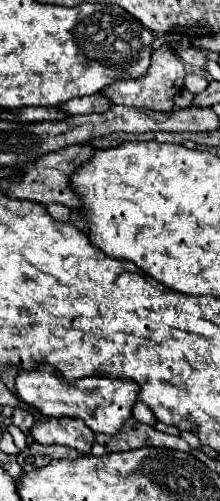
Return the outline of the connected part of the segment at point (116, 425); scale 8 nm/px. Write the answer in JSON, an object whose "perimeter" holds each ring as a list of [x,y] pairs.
{"perimeter":[[[38,367],[36,371],[20,371],[16,379],[18,397],[38,409],[46,417],[78,417],[94,433],[116,435],[126,419],[132,415],[132,407],[138,401],[138,385],[132,379],[112,379],[112,377],[82,377],[78,381],[66,383],[52,367]]]}

